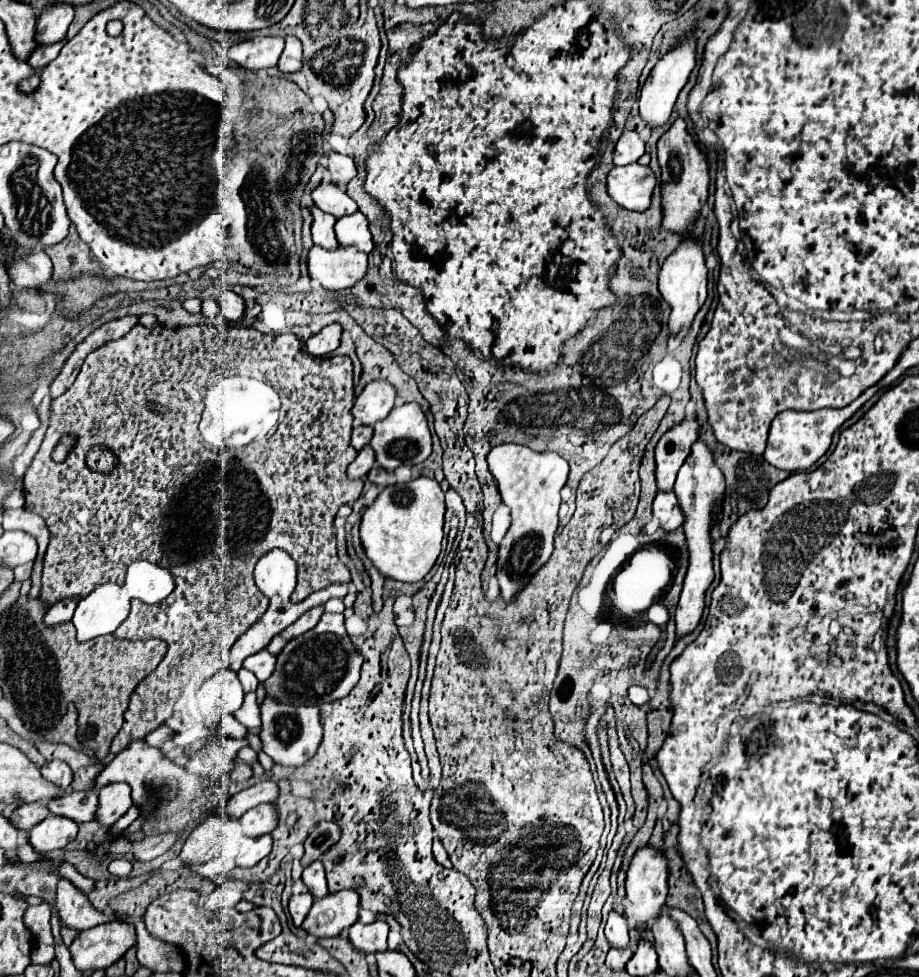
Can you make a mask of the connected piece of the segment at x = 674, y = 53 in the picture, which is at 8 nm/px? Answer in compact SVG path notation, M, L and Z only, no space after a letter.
M686 39L682 45L674 47L670 53L666 53L658 61L658 65L650 71L646 83L640 91L640 117L644 119L644 123L648 123L652 127L662 127L664 123L670 121L676 97L682 91L682 87L686 85L690 71L694 69L694 63L696 63L696 43L690 39Z

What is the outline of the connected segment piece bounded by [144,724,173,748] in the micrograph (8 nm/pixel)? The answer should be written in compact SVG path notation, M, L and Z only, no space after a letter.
M163 724L154 731L150 732L144 740L148 745L160 748L168 739L172 737L172 733L172 730Z

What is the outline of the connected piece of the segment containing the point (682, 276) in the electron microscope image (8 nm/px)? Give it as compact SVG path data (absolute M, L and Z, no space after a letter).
M686 239L684 243L680 243L680 247L664 261L662 271L658 275L658 283L660 283L660 293L664 301L672 307L670 319L668 319L668 335L674 337L682 331L688 331L692 327L696 313L706 301L706 283L708 283L708 269L704 265L704 253L700 245L696 243L696 239Z

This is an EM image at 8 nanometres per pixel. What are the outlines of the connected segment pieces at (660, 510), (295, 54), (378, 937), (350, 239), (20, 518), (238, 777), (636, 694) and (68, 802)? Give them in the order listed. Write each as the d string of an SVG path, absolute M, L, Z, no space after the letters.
M658 491L654 505L652 505L652 515L658 517L660 529L666 533L680 529L680 525L684 521L684 515L680 515L680 507L676 503L674 491L668 491L668 493Z
M292 35L286 37L286 47L282 51L278 67L282 73L292 73L292 71L298 71L302 67L302 43L300 43L300 39L296 39Z
M358 921L350 927L350 943L360 953L382 953L388 951L388 931L386 921L374 921L370 925Z
M360 211L336 221L336 239L342 247L356 247L364 253L370 253L374 249L372 235L368 231L368 219Z
M6 511L4 513L4 519L2 519L2 527L8 531L8 529L22 529L26 533L30 533L36 541L38 541L38 555L44 557L46 553L46 547L50 543L50 531L44 523L44 519L36 513L30 513L30 511Z
M238 761L236 769L230 773L230 779L240 783L240 781L246 781L246 779L250 779L250 775L252 775L252 767L250 767L250 765L246 765L244 761Z
M630 687L630 689L628 689L628 699L630 699L634 705L642 707L642 705L650 699L650 695L648 695L648 691L642 689L642 687Z
M70 791L64 797L54 797L48 801L48 809L52 815L62 815L72 821L84 823L94 819L98 803L98 791Z

